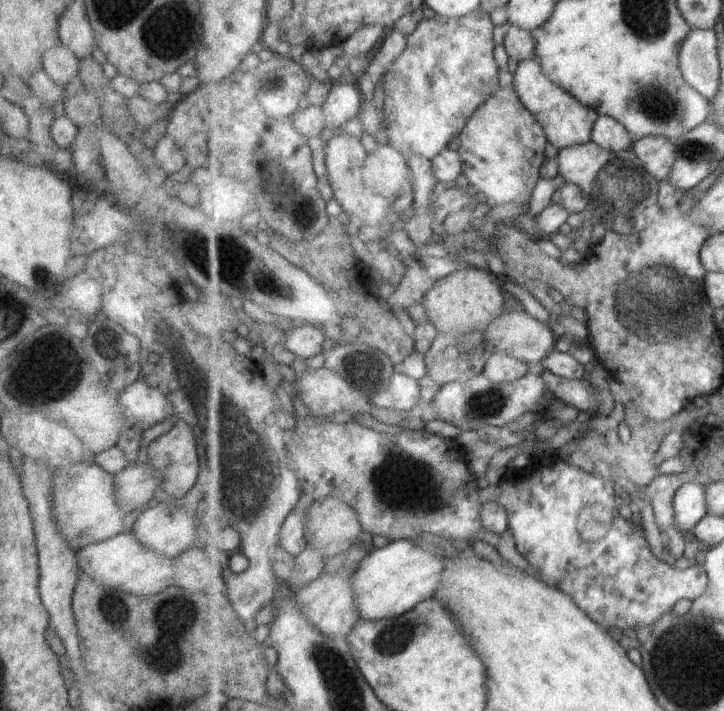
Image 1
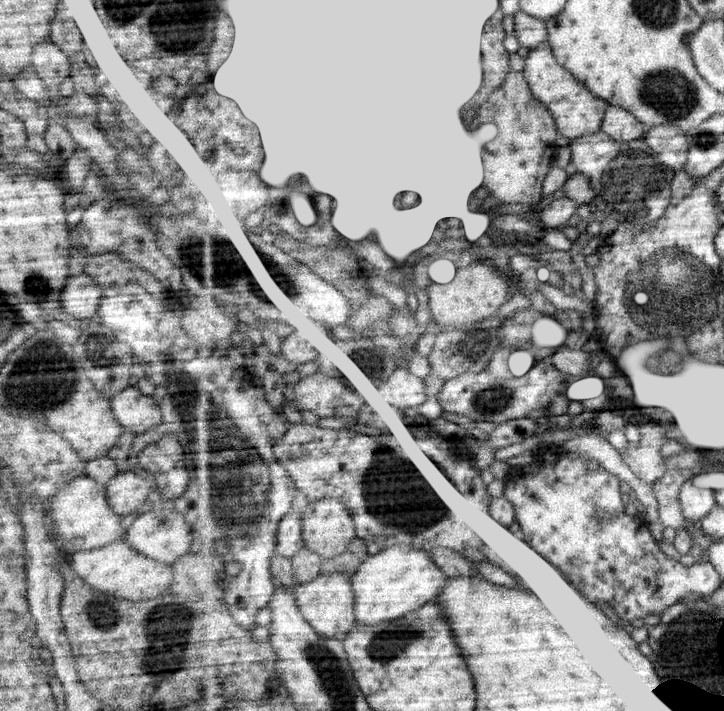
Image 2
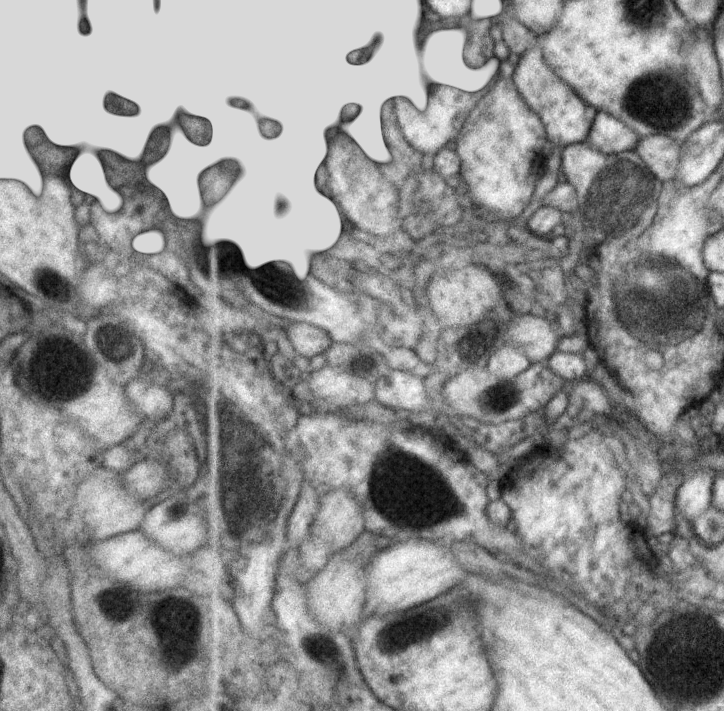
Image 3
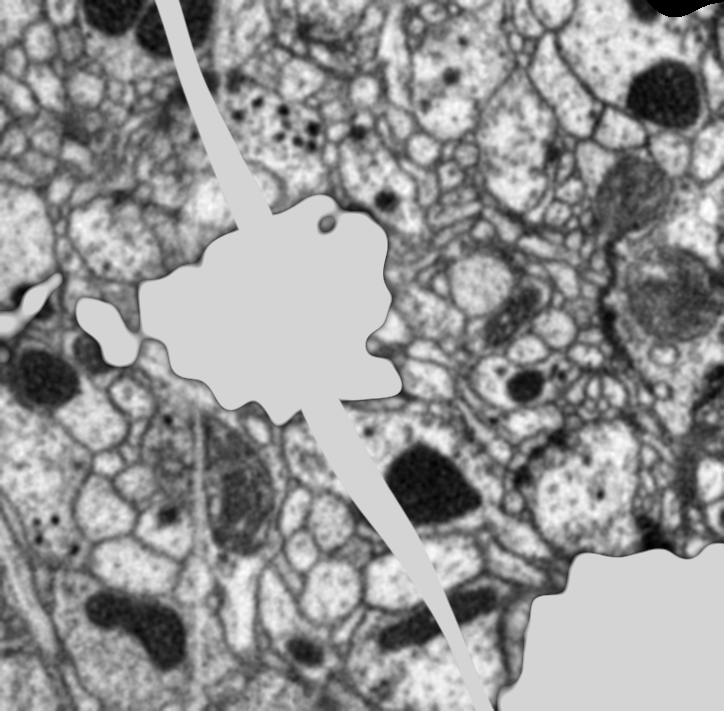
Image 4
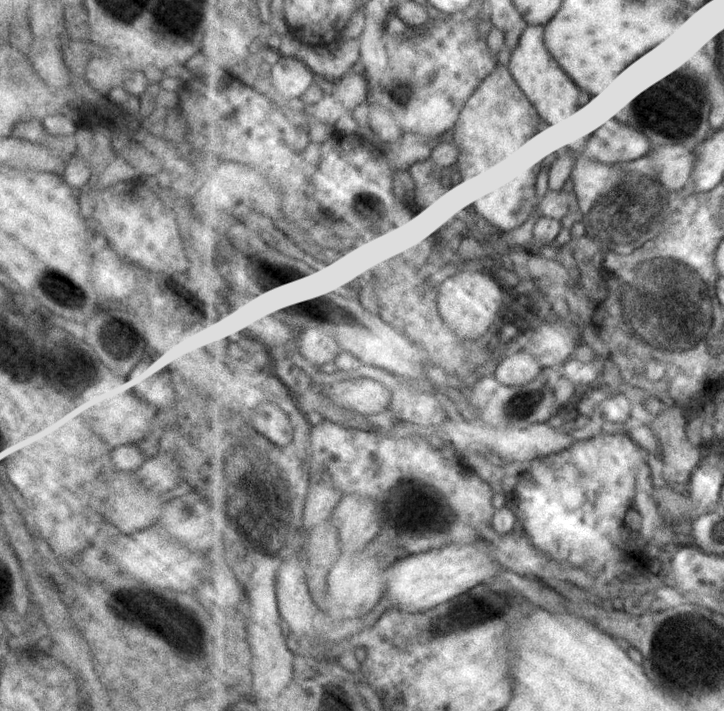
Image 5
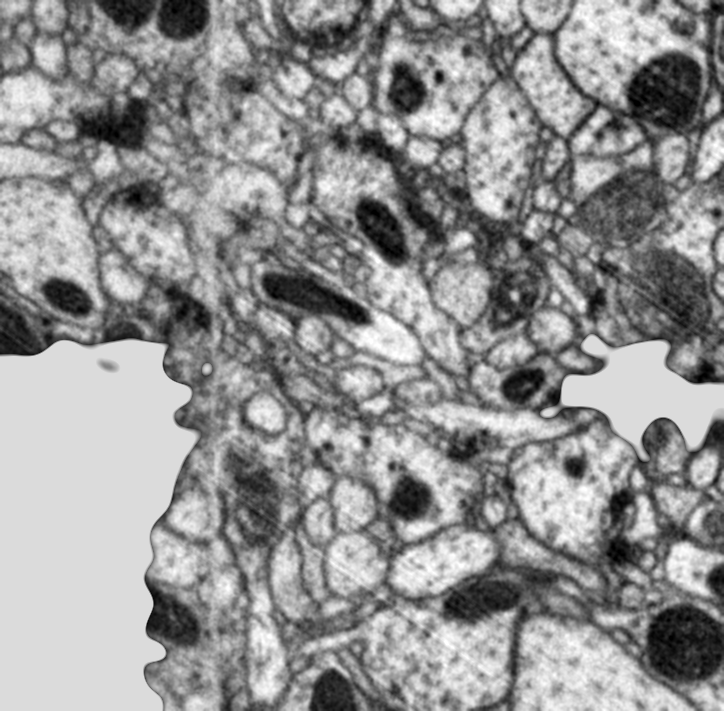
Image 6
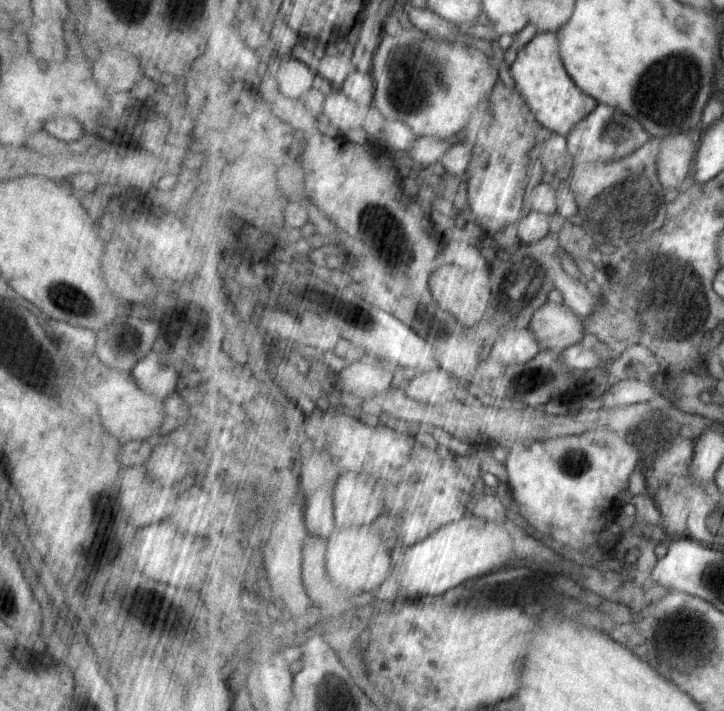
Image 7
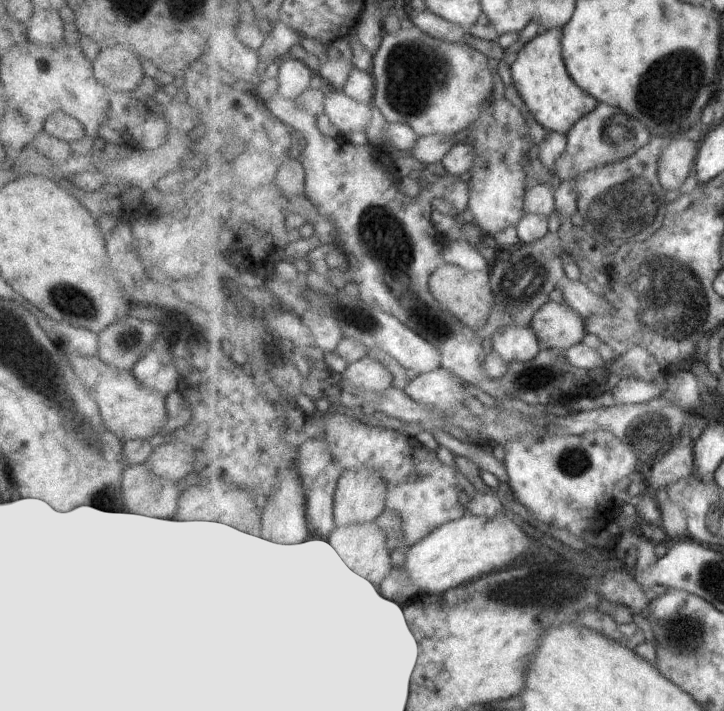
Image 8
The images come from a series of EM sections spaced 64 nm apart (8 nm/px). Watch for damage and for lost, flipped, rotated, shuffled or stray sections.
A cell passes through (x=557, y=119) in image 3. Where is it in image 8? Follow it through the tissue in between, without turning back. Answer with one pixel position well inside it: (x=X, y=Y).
(x=554, y=100)

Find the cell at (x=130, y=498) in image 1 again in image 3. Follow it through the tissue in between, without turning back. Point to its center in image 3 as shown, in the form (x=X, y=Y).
(x=146, y=478)

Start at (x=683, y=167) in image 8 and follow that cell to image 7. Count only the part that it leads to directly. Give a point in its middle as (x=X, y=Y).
(x=676, y=159)

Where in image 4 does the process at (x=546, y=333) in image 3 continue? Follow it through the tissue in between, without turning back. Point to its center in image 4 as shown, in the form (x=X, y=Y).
(x=558, y=327)

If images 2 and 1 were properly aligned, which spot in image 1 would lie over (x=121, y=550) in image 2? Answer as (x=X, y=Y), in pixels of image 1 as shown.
(x=132, y=541)

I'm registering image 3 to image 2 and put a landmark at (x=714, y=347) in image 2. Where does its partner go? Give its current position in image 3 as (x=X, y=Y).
(x=705, y=355)

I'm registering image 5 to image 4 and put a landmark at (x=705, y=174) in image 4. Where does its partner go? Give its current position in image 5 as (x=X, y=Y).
(x=702, y=186)

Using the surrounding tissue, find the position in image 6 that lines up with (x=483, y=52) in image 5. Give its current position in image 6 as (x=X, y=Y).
(x=488, y=59)

